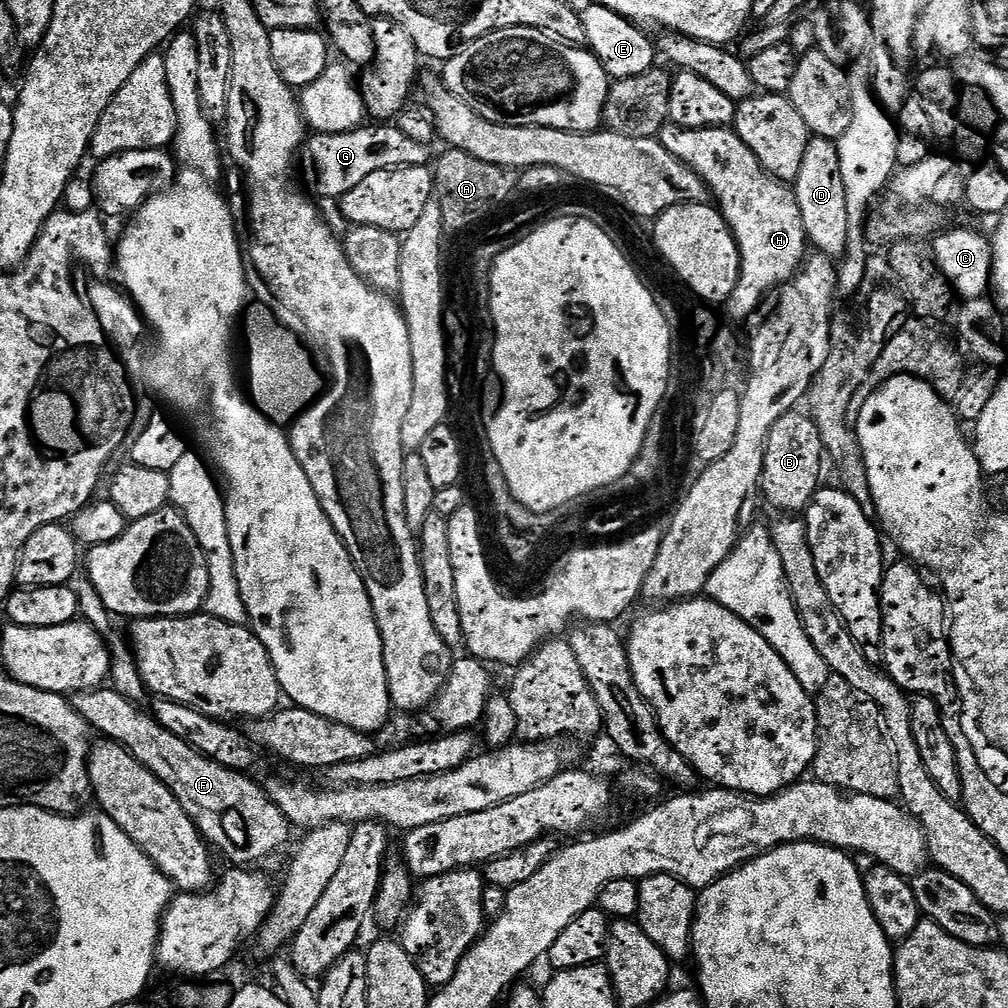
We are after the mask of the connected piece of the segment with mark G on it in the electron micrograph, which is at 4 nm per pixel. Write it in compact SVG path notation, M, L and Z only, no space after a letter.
M380 122L376 128L361 126L342 134L312 134L305 139L302 149L304 176L308 184L320 196L341 198L354 187L361 185L370 174L380 170L425 166L433 159L433 149L422 142L414 142L402 130L388 122Z

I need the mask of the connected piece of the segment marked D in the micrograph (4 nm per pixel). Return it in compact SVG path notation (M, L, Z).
M812 136L806 146L806 154L802 157L802 166L798 169L798 178L794 185L798 210L802 210L802 226L808 235L809 245L817 253L839 258L848 248L848 219L846 218L846 185L842 183L842 166L838 162L838 150L835 140L827 140L821 136Z

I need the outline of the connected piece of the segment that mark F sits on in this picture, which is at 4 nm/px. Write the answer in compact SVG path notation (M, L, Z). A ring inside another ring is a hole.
M101 686L90 688L86 692L77 692L71 697L71 702L74 710L78 710L78 714L82 714L84 721L95 733L127 748L128 753L134 759L142 762L142 766L146 766L146 770L150 770L150 774L154 774L168 787L170 794L174 794L174 798L178 798L178 806L182 806L182 810L186 810L186 814L190 814L190 818L196 823L197 830L200 831L200 835L217 853L220 851L229 860L227 862L229 865L259 865L256 864L259 860L270 859L287 842L288 832L290 833L289 822L282 814L282 810L278 810L278 806L274 806L274 802L261 785L259 788L248 777L248 774L233 772L232 769L214 762L209 756L204 756L198 750L194 750L186 742L182 742L182 738L178 738L178 734L170 734L170 730L163 728L151 711L127 700L122 694L116 693L111 686Z

